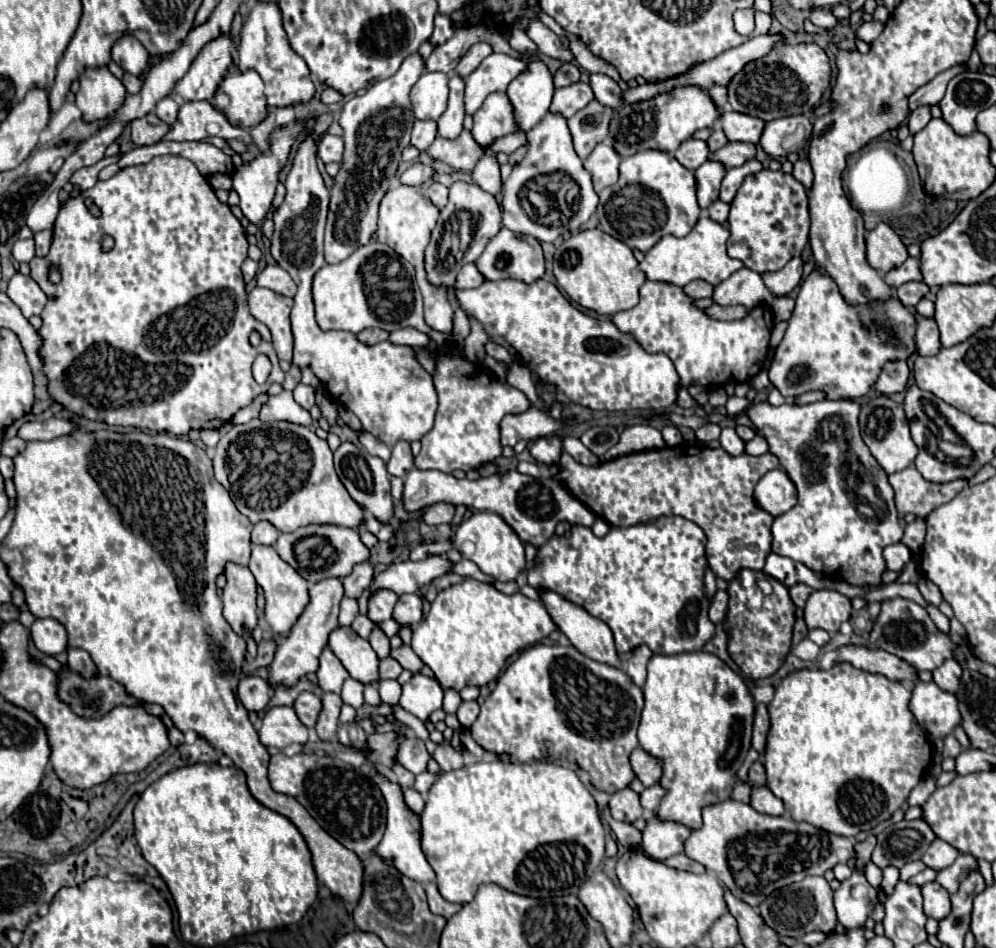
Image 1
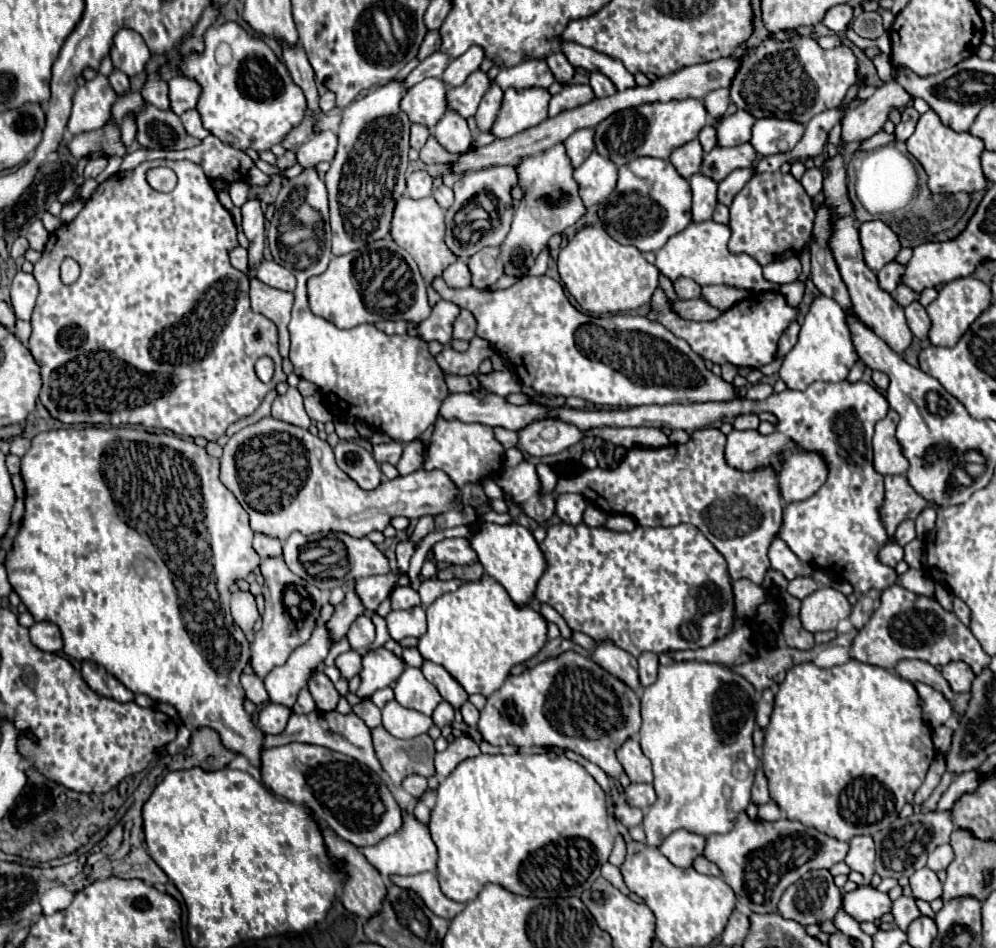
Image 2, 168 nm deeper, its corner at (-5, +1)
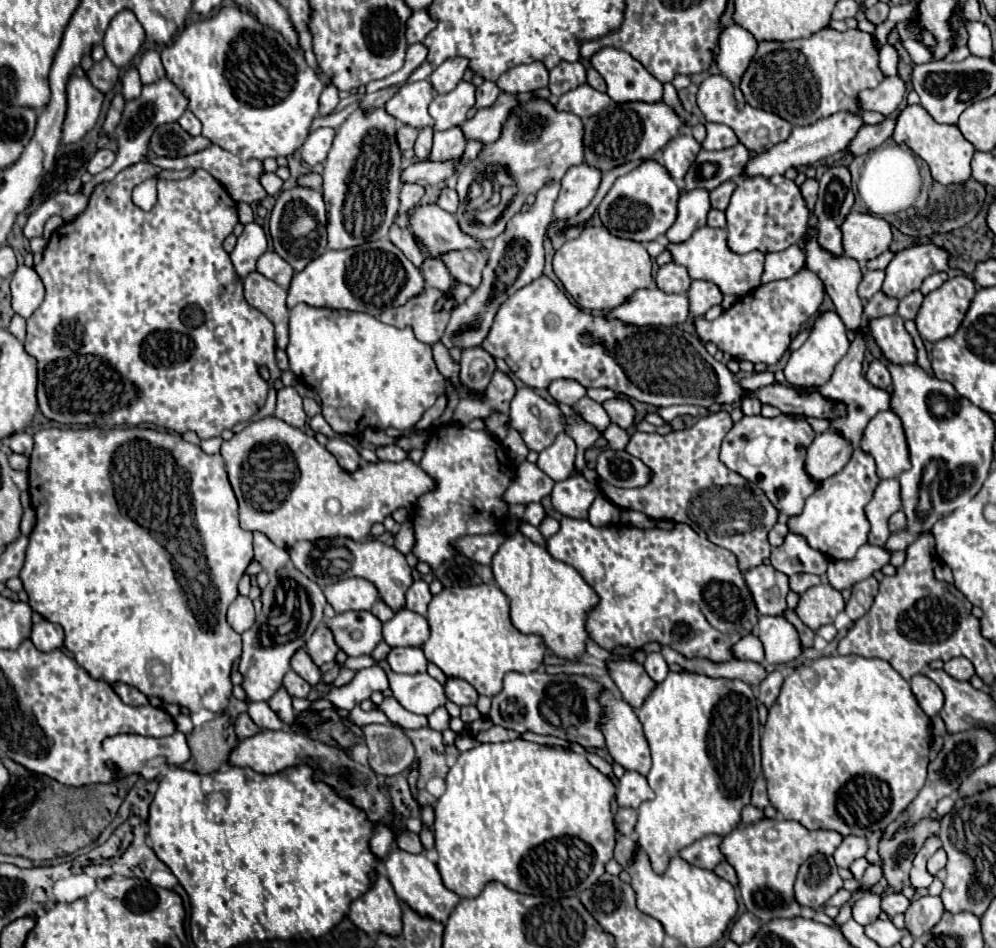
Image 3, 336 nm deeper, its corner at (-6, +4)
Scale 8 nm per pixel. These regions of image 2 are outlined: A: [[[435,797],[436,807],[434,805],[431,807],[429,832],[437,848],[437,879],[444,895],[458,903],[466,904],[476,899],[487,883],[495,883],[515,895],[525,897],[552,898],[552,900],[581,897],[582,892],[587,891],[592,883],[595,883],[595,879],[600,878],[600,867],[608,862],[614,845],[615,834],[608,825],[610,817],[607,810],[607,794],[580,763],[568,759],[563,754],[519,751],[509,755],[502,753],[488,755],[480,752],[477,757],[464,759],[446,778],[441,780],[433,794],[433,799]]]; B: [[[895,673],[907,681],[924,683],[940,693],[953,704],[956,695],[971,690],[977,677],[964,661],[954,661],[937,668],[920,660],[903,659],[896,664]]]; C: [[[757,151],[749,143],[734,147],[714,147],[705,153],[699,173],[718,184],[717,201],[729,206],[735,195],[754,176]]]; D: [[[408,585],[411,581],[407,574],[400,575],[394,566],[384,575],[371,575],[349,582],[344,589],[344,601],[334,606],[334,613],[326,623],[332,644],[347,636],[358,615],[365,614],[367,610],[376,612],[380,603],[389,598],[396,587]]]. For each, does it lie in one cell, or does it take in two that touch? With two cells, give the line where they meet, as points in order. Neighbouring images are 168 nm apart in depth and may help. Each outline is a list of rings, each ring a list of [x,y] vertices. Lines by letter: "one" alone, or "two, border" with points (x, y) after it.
A: one
B: two, border (940, 668), (941, 675), (956, 694)
C: two, border (752, 168), (735, 169), (718, 184)
D: two, border (355, 582), (353, 584), (354, 594), (366, 610)

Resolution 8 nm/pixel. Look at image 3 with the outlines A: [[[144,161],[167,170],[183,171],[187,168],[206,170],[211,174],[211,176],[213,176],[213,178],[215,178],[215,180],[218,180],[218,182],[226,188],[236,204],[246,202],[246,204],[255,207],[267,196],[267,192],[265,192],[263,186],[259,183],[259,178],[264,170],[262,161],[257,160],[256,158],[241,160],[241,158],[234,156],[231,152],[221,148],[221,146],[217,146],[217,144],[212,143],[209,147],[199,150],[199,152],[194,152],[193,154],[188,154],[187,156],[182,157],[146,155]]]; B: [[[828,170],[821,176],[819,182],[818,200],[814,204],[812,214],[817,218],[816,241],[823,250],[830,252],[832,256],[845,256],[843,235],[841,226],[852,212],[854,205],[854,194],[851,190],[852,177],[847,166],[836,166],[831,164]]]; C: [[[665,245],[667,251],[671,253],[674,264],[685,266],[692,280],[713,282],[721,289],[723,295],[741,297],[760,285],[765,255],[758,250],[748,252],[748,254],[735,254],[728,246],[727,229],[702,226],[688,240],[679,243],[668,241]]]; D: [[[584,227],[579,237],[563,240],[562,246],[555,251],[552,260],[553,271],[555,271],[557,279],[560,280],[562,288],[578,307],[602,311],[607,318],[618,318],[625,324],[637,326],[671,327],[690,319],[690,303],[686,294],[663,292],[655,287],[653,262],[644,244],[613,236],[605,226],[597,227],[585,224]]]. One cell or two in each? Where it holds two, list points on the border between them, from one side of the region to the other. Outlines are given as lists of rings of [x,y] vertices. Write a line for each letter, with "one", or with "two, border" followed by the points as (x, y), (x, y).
A: one
B: one
C: one
D: two, border (654, 286), (635, 291), (619, 306), (604, 312)

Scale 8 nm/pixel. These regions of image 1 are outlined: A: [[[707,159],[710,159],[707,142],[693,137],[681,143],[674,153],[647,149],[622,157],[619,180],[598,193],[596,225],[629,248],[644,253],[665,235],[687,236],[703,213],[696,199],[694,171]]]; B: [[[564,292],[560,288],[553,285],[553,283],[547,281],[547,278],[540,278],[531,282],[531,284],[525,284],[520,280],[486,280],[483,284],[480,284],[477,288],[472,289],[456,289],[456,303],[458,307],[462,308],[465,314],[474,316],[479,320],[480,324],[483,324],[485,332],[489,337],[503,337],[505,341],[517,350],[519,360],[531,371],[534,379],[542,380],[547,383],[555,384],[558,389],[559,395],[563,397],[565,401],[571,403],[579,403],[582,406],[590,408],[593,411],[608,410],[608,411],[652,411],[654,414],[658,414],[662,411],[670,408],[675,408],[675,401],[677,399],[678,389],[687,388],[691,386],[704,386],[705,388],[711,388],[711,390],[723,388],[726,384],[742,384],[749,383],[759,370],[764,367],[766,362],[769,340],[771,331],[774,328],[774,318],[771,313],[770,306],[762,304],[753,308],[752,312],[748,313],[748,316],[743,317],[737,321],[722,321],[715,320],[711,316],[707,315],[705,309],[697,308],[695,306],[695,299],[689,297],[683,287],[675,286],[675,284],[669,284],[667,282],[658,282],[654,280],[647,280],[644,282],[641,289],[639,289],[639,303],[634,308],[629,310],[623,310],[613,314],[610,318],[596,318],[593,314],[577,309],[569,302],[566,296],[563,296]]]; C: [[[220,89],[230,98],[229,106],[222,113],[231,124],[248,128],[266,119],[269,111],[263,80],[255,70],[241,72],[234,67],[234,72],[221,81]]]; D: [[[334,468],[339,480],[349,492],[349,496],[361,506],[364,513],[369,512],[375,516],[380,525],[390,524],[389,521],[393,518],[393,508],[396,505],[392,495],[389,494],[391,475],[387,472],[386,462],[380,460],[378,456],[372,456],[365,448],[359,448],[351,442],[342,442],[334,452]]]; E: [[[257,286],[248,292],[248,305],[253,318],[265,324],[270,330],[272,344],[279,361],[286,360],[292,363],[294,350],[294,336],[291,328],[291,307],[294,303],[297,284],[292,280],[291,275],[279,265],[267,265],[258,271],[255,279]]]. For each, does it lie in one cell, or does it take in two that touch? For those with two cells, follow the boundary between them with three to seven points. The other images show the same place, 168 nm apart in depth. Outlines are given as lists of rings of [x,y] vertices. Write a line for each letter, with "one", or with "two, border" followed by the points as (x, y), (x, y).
A: two, border (673, 153), (672, 155), (676, 159), (693, 171)
B: two, border (610, 318), (620, 331), (628, 333), (648, 352), (666, 355), (675, 367), (678, 388)
C: one
D: one
E: two, border (257, 286), (272, 289), (277, 293), (292, 298)

